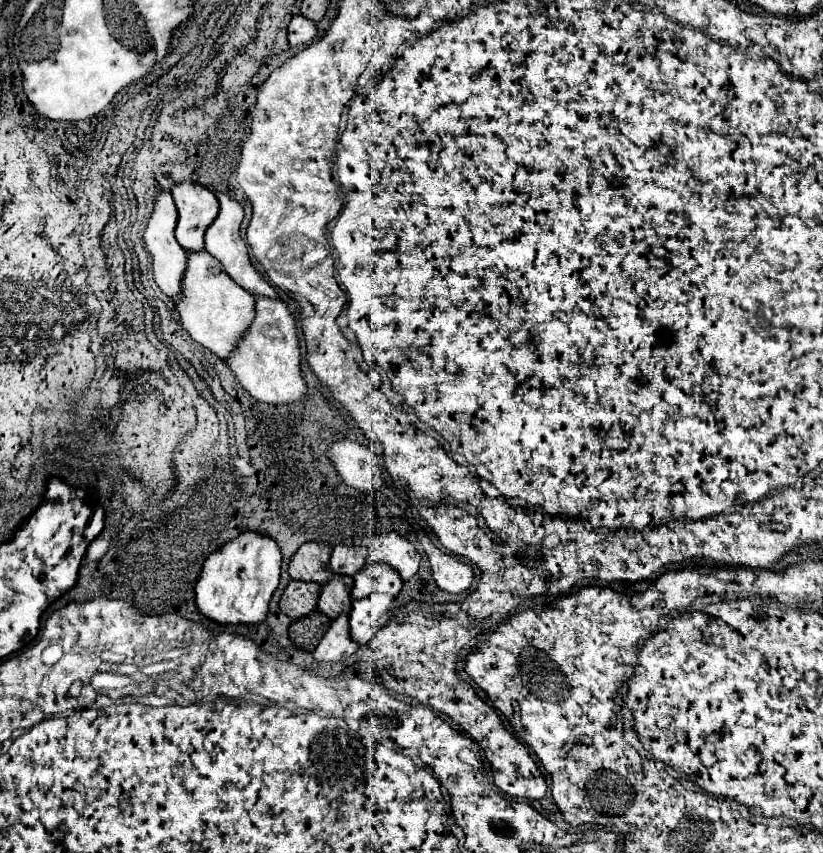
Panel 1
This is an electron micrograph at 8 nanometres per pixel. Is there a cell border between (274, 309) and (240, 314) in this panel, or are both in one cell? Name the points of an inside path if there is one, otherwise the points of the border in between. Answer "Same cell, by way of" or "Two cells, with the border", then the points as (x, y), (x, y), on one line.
Two cells, with the border (227, 362), (234, 353), (234, 350), (236, 350), (237, 343), (246, 335), (248, 328), (250, 328), (254, 321), (256, 305), (253, 296)

